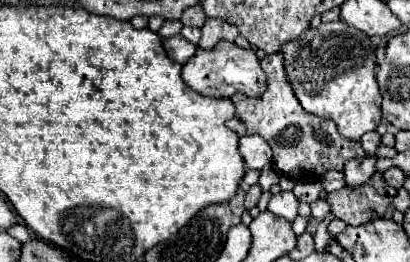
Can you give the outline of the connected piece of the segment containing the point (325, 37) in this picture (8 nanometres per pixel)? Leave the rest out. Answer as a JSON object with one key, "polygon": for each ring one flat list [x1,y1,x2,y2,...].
{"polygon":[[344,20,322,22,318,28,308,28,296,40,284,44,280,52,284,56,284,68,288,82,294,90,294,96,298,98,298,102,306,112,322,118,332,118,338,126,338,132,350,140,359,141,365,133,376,130,382,118,380,112,382,96,376,82,376,48,370,36,366,36,358,28,344,24]]}

